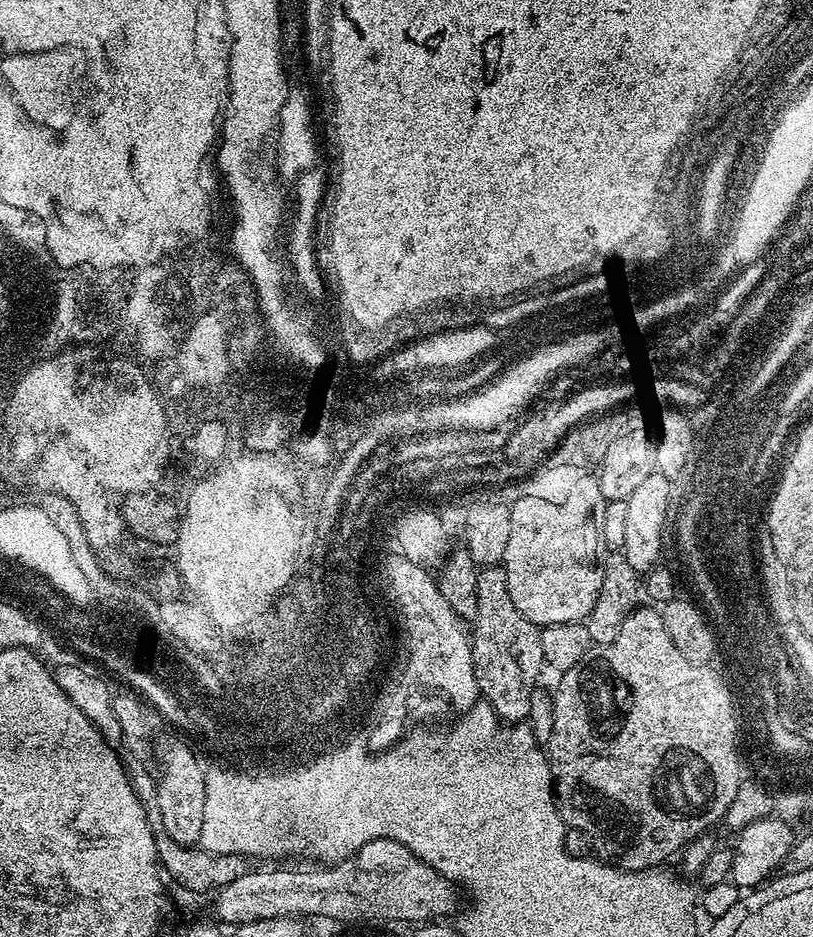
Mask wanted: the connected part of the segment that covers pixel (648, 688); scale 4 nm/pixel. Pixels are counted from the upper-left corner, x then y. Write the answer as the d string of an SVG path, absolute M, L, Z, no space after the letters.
M637 606L631 614L626 618L626 622L622 622L622 630L618 630L618 634L610 643L603 645L599 650L593 651L582 662L578 662L578 666L574 666L570 670L566 670L560 677L560 685L557 686L556 692L551 693L552 705L554 706L554 730L550 734L550 742L546 745L546 755L548 765L552 767L552 787L554 789L554 799L556 808L560 811L561 818L564 819L565 825L574 830L582 830L582 834L586 834L586 838L592 843L593 853L605 864L613 864L616 868L625 868L628 872L645 872L647 868L659 868L672 855L679 853L685 844L689 844L691 840L695 840L697 836L705 835L709 831L711 824L720 824L723 821L727 808L735 800L735 791L738 779L738 763L737 753L734 746L738 742L740 735L732 732L732 704L728 704L728 692L724 692L724 684L720 684L720 680L716 680L716 676L712 676L712 672L704 672L704 668L695 667L694 662L690 662L690 658L686 658L682 654L682 650L678 650L678 646L674 646L674 642L670 642L670 634L666 634L666 622L663 615L655 607Z

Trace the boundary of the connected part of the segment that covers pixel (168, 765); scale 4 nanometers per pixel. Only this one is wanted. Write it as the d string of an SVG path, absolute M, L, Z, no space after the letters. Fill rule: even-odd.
M168 736L157 741L154 760L160 763L160 774L155 777L159 789L159 813L162 814L166 833L174 841L185 845L195 845L202 834L202 813L205 783L202 780L200 756L192 753L188 744Z

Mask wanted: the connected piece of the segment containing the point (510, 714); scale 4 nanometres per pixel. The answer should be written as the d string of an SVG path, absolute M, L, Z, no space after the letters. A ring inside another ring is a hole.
M481 567L477 574L477 614L471 621L470 639L472 641L472 661L474 674L478 682L483 703L489 704L505 722L527 721L530 710L530 694L522 692L522 626L528 621L514 606L514 598L510 598L510 590L506 586L506 574L503 567Z

